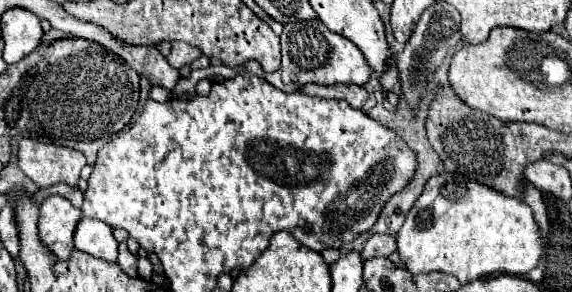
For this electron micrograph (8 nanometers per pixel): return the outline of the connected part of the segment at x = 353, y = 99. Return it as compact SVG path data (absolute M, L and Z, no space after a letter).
M304 84L302 88L298 88L298 92L306 94L306 96L328 98L328 100L346 100L352 108L362 108L368 98L368 92L356 84L330 84L330 86Z

